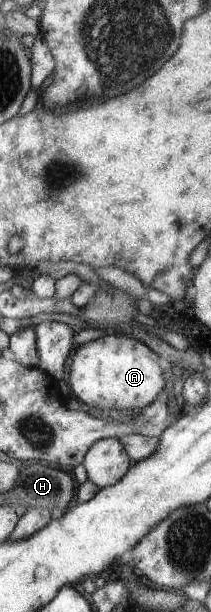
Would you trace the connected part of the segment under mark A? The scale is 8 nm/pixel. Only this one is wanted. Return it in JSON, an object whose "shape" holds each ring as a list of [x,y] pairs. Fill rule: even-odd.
{"shape":[[[109,335],[78,346],[70,369],[70,377],[68,383],[65,384],[67,386],[64,386],[67,394],[78,401],[85,402],[87,406],[94,409],[141,411],[159,398],[158,394],[165,386],[165,378],[163,378],[163,372],[161,372],[161,364],[159,364],[157,353],[144,342],[129,335]]]}

